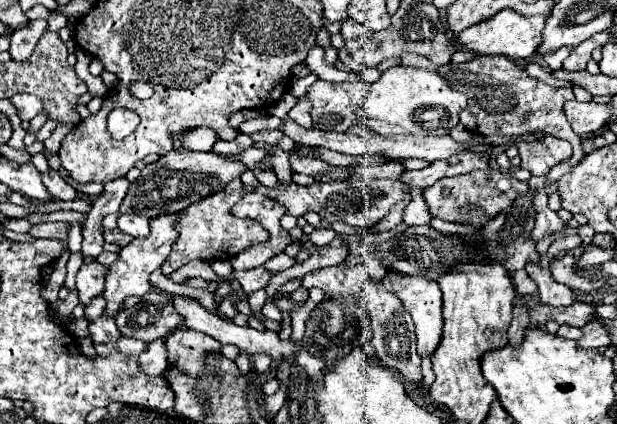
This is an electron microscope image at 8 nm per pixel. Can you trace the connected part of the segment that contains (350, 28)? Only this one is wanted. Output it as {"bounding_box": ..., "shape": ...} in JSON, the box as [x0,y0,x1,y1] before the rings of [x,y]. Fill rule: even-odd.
{"bounding_box":[342,18,370,40],"shape":[[[348,18],[342,22],[342,38],[344,40],[354,40],[354,38],[364,38],[370,36],[370,30],[366,30],[360,22]]]}

